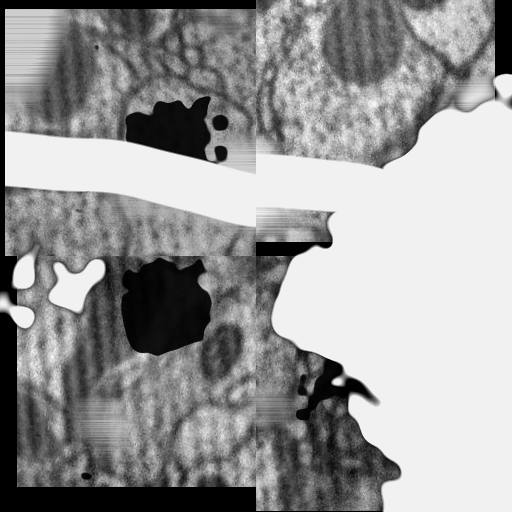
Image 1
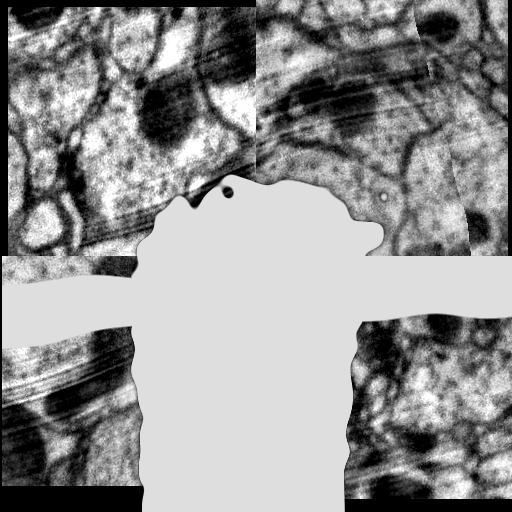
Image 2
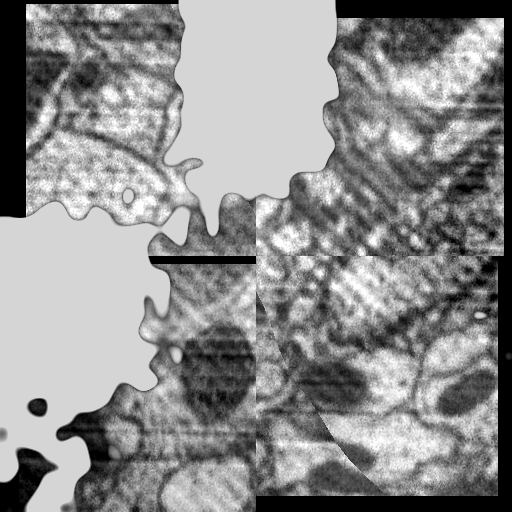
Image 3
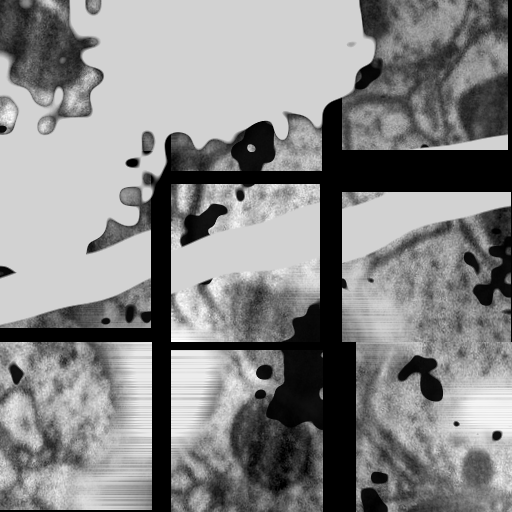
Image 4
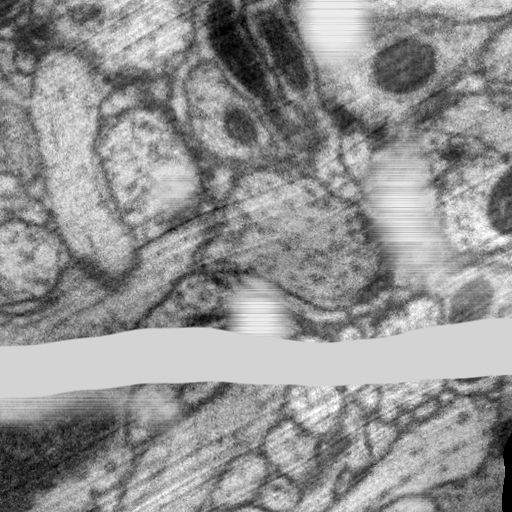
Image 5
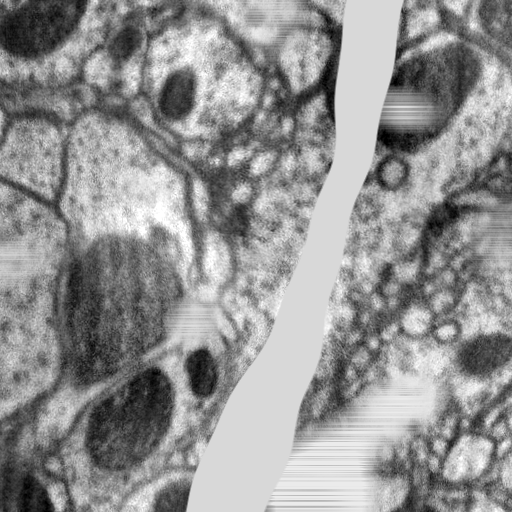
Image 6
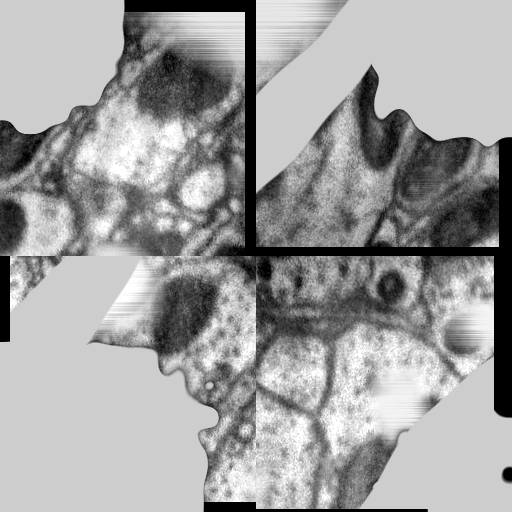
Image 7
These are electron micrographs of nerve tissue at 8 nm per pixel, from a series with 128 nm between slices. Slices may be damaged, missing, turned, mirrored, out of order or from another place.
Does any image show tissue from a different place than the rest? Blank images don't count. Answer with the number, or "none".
5

